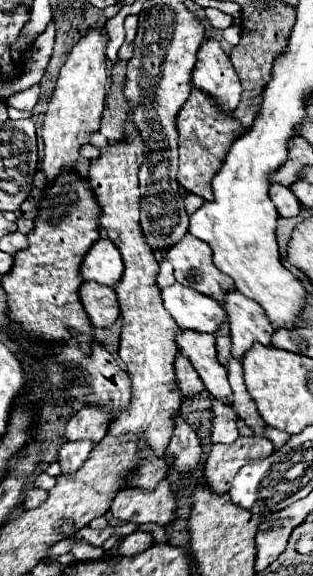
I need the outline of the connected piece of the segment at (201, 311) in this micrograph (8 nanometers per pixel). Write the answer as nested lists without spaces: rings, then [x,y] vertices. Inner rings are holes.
[[[180,283],[162,289],[162,301],[180,329],[216,333],[220,323],[226,321],[226,311],[216,299],[208,299],[208,295]]]

